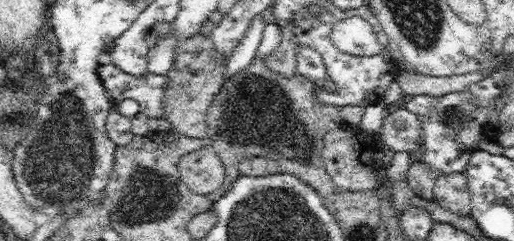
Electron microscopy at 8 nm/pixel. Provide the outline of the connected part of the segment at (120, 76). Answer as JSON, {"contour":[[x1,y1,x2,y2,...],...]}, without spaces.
{"contour":[[113,63,108,66,101,65,98,75,113,103,131,98,149,118,164,117,164,95,168,86,166,75,156,75,147,71,144,76,131,76]]}

